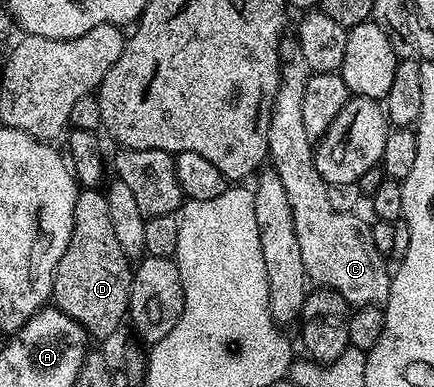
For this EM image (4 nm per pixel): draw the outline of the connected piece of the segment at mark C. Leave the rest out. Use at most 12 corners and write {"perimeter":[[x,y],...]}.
{"perimeter":[[279,40],[270,166],[312,284],[352,308],[386,304],[371,223],[334,211],[301,122],[312,75]]}

